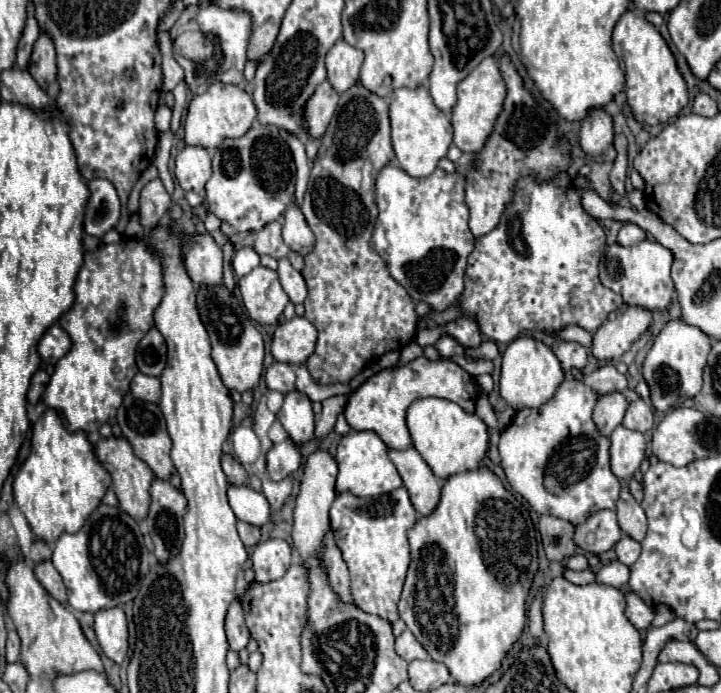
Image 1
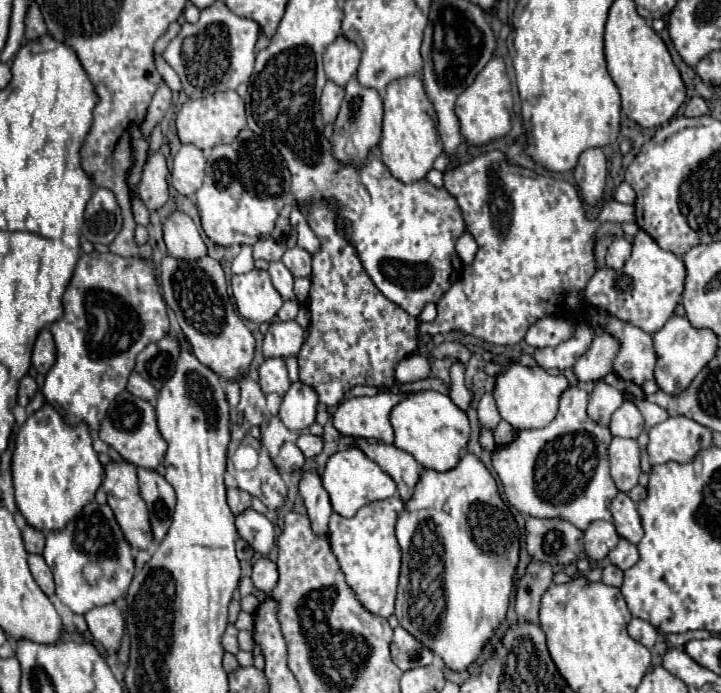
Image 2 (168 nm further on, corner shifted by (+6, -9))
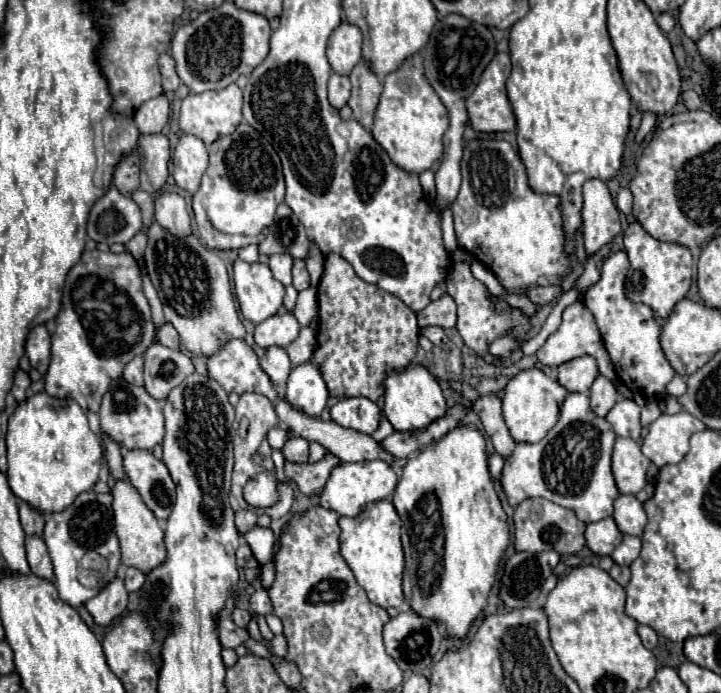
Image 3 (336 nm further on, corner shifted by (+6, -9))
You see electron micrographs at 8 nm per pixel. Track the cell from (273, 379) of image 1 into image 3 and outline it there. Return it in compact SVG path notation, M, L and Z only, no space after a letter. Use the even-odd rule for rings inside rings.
M272 346L272 348L266 350L266 354L260 358L260 366L270 376L270 380L272 380L274 386L286 384L288 374L290 374L290 368L292 368L286 350L284 348L278 348L278 346Z

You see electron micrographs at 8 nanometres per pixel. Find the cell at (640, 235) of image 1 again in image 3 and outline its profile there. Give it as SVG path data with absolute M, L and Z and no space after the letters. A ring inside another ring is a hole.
M624 250L612 252L602 266L600 280L586 292L584 304L594 314L598 330L602 334L604 348L610 354L616 374L630 390L642 390L650 396L664 396L666 384L674 378L674 368L666 360L658 342L662 324L654 320L654 314L644 304L634 304L624 296L624 278L628 272L628 256Z

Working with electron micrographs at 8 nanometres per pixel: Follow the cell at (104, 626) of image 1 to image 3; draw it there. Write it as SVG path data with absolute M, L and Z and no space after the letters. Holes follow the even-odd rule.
M116 578L98 596L90 598L86 602L86 608L98 626L110 626L126 612L126 604L128 592L124 588L124 582Z

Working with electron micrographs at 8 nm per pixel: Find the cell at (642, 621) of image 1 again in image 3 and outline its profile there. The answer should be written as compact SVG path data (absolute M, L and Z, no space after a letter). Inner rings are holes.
M638 626L638 636L640 636L640 640L642 640L642 644L648 648L648 650L652 650L656 644L658 644L658 634L650 628L650 626Z

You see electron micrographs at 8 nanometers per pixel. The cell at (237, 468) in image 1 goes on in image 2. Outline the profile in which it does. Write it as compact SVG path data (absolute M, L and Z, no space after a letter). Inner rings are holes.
M238 488L228 490L228 506L230 506L232 514L238 516L252 506L252 496L248 496L248 492L240 492Z

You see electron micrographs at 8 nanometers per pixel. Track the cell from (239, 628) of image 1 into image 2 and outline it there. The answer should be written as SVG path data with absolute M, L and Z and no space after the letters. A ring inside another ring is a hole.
M228 624L226 632L224 632L224 638L222 638L222 646L230 654L238 652L238 630L236 630L234 624Z

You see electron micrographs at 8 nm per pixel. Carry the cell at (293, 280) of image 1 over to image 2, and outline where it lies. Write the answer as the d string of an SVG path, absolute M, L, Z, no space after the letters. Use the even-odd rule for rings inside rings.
M270 262L270 278L272 278L272 284L274 288L280 292L280 296L284 300L296 300L294 298L294 292L292 292L292 282L294 282L294 276L290 274L290 270L282 264L282 262Z

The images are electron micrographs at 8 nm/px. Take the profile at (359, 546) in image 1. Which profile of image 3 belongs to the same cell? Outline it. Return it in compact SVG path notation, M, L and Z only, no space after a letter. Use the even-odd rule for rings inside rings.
M380 500L368 504L360 516L340 518L340 554L348 568L354 572L356 582L366 590L372 604L380 608L400 608L404 604L402 596L402 572L404 572L404 552L400 544L400 518L394 510L392 500Z

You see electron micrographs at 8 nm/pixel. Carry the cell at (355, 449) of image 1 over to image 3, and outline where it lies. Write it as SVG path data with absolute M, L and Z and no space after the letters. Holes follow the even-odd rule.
M366 460L358 464L340 462L336 468L332 468L332 476L320 494L320 506L330 508L340 516L358 516L366 504L390 498L396 490L396 484L398 476L384 460Z

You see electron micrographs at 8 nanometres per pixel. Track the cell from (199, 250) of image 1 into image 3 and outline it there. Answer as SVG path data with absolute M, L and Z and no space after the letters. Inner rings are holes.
M158 194L156 198L156 222L168 228L172 236L190 236L190 214L186 210L184 198L178 194Z

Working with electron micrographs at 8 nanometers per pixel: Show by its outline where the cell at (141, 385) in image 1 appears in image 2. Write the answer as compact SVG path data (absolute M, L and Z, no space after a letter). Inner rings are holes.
M132 372L132 374L130 374L126 390L128 390L128 392L132 392L134 396L144 398L144 400L152 400L152 396L156 394L156 388L154 388L148 380L144 380L138 372Z

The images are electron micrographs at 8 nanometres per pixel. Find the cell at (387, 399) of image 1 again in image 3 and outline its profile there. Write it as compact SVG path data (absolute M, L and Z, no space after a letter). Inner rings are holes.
M342 398L330 408L330 416L344 428L358 430L362 434L374 434L380 426L382 412L376 402L368 398Z

